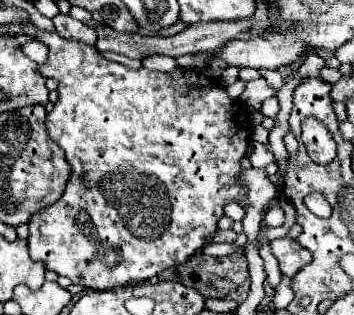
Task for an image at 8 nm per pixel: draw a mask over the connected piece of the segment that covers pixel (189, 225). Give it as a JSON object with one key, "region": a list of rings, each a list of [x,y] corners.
{"region":[[[29,17],[25,21],[17,21],[17,25],[23,29],[23,35],[33,35],[37,41],[41,41],[43,45],[49,47],[47,61],[37,65],[37,71],[41,71],[41,75],[49,73],[55,81],[59,81],[59,89],[57,89],[59,99],[57,99],[53,111],[47,113],[45,127],[47,127],[49,139],[63,149],[65,161],[71,165],[71,175],[67,179],[67,187],[65,187],[65,193],[61,195],[61,199],[41,211],[37,211],[29,221],[27,245],[29,245],[31,259],[43,263],[45,269],[51,269],[57,275],[69,277],[71,283],[75,283],[75,285],[105,291],[105,289],[137,285],[141,281],[147,281],[169,267],[185,263],[185,259],[189,255],[197,253],[203,245],[211,243],[217,233],[217,221],[219,221],[219,217],[223,217],[223,205],[227,201],[241,203],[241,199],[243,199],[243,187],[237,181],[237,173],[241,169],[239,159],[245,155],[249,135],[251,135],[249,133],[251,119],[249,119],[245,105],[239,99],[231,99],[223,85],[219,85],[217,81],[209,81],[209,77],[205,77],[201,71],[177,69],[173,73],[159,73],[159,71],[149,71],[145,67],[139,71],[131,71],[131,69],[123,67],[121,63],[105,59],[97,51],[95,45],[87,45],[87,43],[75,41],[75,39],[61,39],[61,35],[57,35],[55,31],[43,31],[43,29],[35,27]]]}

